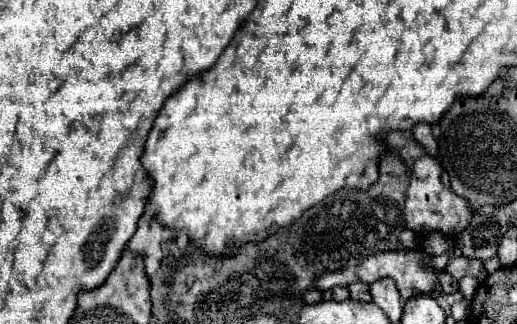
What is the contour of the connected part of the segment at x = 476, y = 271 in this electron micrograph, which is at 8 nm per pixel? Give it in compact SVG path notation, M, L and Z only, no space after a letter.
M460 256L460 258L452 258L444 272L452 274L456 280L460 280L462 276L480 278L480 276L486 274L486 270L484 270L484 266L482 266L480 260L468 260L468 258L464 258L464 256Z

